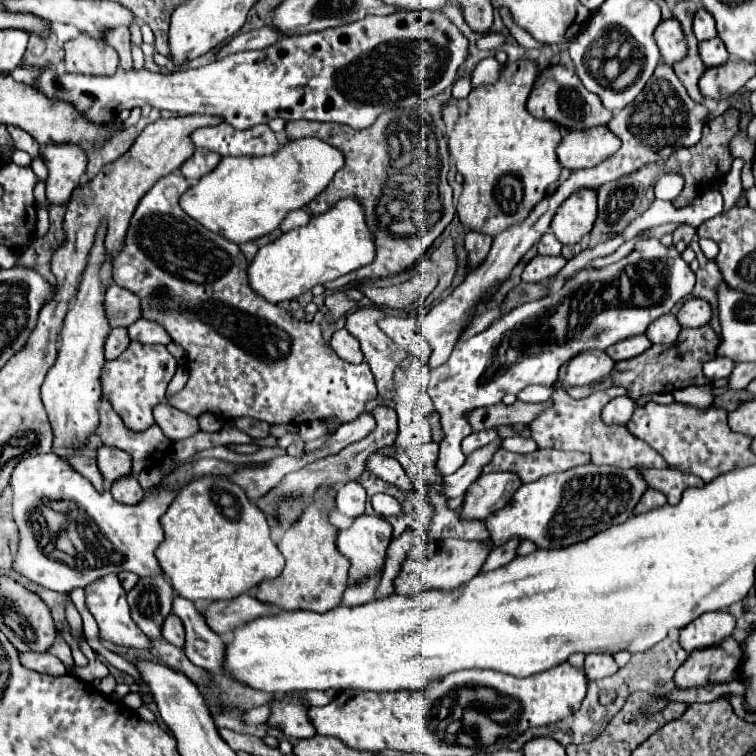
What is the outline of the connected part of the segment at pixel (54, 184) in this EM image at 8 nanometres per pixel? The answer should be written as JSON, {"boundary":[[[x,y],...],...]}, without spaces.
{"boundary":[[[40,145],[40,155],[48,167],[46,199],[48,203],[66,203],[86,171],[88,157],[78,145]]]}

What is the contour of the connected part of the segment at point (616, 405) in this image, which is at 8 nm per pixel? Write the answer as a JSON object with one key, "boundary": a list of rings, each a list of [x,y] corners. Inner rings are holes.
{"boundary":[[[616,397],[612,399],[604,411],[602,411],[602,419],[608,423],[608,425],[626,425],[630,421],[634,413],[634,401],[630,397]]]}

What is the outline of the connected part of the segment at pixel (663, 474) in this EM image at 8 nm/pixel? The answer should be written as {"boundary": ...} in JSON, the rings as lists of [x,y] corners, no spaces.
{"boundary":[[[646,469],[644,479],[652,489],[662,491],[670,505],[676,505],[688,487],[702,487],[704,481],[692,473],[682,473],[678,469]]]}

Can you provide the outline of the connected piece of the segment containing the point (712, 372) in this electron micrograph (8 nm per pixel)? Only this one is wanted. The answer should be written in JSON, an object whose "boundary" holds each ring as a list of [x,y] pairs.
{"boundary":[[[714,357],[710,363],[704,365],[704,375],[708,379],[720,379],[720,377],[730,377],[732,369],[734,369],[734,361],[726,359],[726,357]]]}

